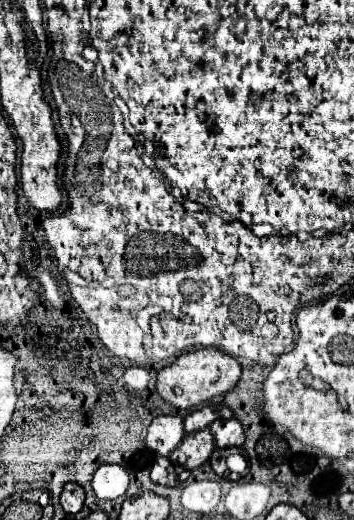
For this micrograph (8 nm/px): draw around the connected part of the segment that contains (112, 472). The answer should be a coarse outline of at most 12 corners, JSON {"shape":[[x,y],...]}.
{"shape":[[104,464],[92,478],[100,500],[126,494],[128,472],[120,464]]}

